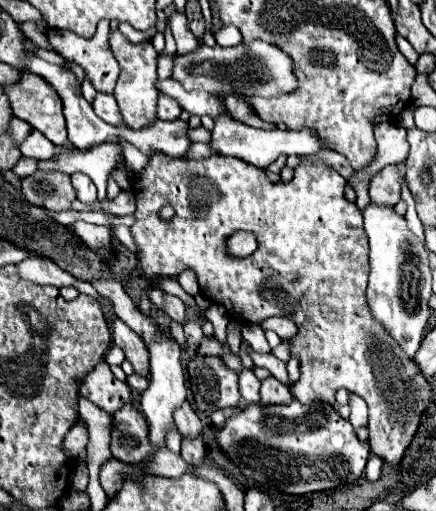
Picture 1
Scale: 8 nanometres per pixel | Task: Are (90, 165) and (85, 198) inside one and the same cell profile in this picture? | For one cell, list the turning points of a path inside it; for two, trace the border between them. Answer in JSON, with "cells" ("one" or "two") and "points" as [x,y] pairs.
{"cells":"two","points":[[72,176],[76,172],[81,172],[82,174],[86,174],[86,176],[89,176],[90,180],[94,182],[97,188],[97,201]]}

